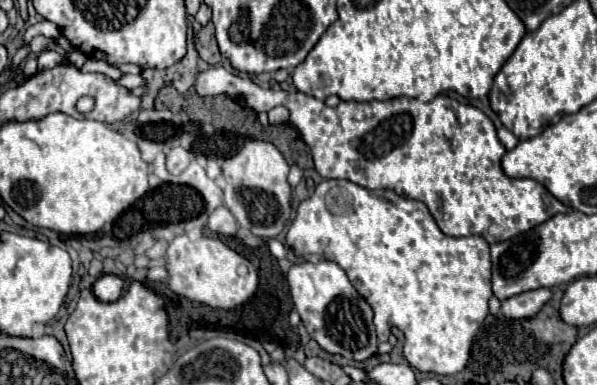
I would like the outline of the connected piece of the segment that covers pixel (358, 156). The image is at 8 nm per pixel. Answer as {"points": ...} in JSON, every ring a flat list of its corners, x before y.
{"points":[[221,65,209,67,207,71,199,73,195,77,195,91,199,97,243,95,247,99,247,105,257,113,269,111,271,105,287,107,291,113,289,121,299,129,303,141,309,145,315,169,323,179,349,179,365,189,393,189,397,195,419,199,429,207,435,223,449,237,481,235,487,239,487,243,493,245,521,235,545,223,557,213,569,213,569,209,561,201,557,201,541,183,533,179,507,177,501,169,501,157,505,153,505,147,497,137,493,121,483,111,465,107,447,95,437,95,433,101,427,103,419,99,397,97,389,101,369,103,341,101,337,107,327,107,323,101,311,95,303,95,299,91,291,93,283,89,263,89,249,77,237,77]]}

